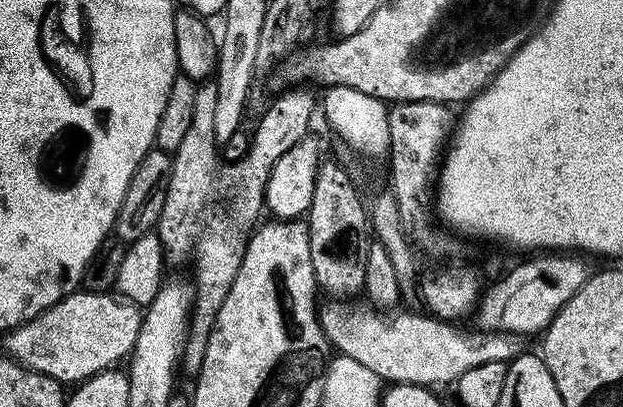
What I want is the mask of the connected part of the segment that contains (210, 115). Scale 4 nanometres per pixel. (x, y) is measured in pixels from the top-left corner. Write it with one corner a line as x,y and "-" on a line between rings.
206,80
198,86
196,104
192,107
192,125
184,135
180,148
172,151
174,163
165,181
166,195
164,208
160,212
160,220
156,227
158,239
162,242
162,252
167,263
178,266
194,257
194,309
190,311
190,324
186,336
186,350
182,354
181,365
190,376
197,375
202,368
204,352
208,344
208,336
214,327
216,316
220,312
220,304
224,304
224,296
228,296
228,288
236,276
246,251
246,242
254,233
264,214
264,196
269,174
273,166
284,152
288,152
298,141
309,135
310,122
314,114
314,98
304,88
290,88
280,95
270,110
262,114
262,123
252,130
250,148
238,162
227,164
220,157
220,146
216,142
216,100
218,84
214,80

